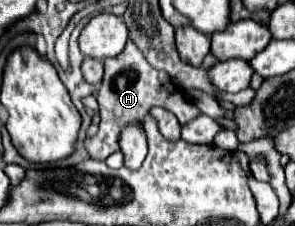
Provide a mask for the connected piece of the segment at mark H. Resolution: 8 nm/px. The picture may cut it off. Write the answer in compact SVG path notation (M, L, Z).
M131 40L127 42L125 50L119 56L105 60L105 76L97 92L97 102L99 102L99 116L101 116L99 132L93 138L85 140L85 148L89 156L97 160L105 160L109 154L119 152L121 150L119 136L121 136L121 130L125 130L125 124L129 122L143 124L145 114L153 106L161 106L173 112L181 126L189 124L189 120L201 114L201 110L187 98L187 94L165 72L155 70Z

